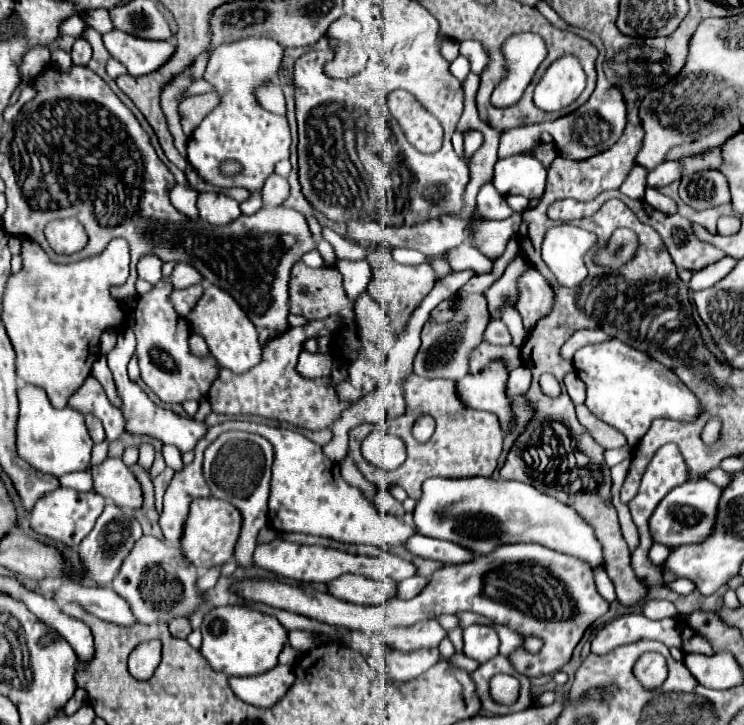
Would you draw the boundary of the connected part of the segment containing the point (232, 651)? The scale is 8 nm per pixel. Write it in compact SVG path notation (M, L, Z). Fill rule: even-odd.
M240 604L206 610L200 632L202 658L210 664L212 670L224 672L226 676L254 676L268 672L272 666L278 664L278 654L282 652L288 638L286 628L274 616Z

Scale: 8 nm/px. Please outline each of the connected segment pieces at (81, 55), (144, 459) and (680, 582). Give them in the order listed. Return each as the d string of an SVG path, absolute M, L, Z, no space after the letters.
M78 38L74 42L74 48L72 48L72 62L86 66L90 62L90 58L92 58L92 46L90 46L90 42L84 40L84 38Z
M142 444L139 447L138 463L145 469L150 470L155 458L155 450L152 445Z
M678 578L676 582L670 582L668 588L672 592L676 592L676 594L690 594L694 590L694 584L690 580L686 580L686 578Z

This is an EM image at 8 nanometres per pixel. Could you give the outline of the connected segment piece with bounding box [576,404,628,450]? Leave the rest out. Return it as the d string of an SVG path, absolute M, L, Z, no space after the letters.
M584 404L576 406L576 416L578 422L592 434L592 438L604 448L604 450L612 450L612 448L622 448L626 446L626 438L624 434L620 434L616 428L608 426L606 422L602 422L600 418L596 418Z

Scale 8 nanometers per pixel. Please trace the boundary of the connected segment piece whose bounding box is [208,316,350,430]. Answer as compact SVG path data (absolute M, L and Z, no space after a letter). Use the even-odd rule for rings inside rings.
M330 316L326 320L308 322L302 328L288 328L284 334L268 340L262 346L262 360L244 374L232 374L232 370L220 368L220 374L216 382L212 382L208 392L212 410L218 414L228 414L228 416L254 414L262 418L284 420L306 430L330 428L334 420L340 416L340 412L350 406L350 404L338 402L332 392L332 386L346 376L347 365L339 358L334 358L330 378L322 378L322 380L306 380L296 374L294 366L298 362L298 354L302 352L302 342L306 338L314 338L314 324L338 324L338 322L340 322L338 316Z

